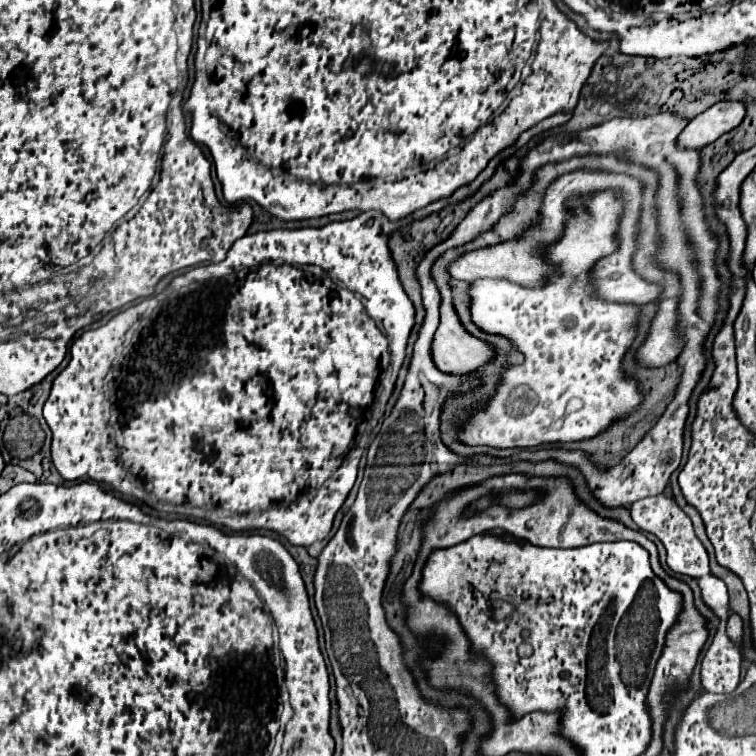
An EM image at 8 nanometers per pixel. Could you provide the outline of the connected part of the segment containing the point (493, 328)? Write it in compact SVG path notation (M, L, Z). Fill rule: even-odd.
M603 192L573 202L575 216L569 220L565 236L549 252L549 258L561 265L563 273L551 277L549 286L545 286L543 290L525 290L505 280L477 280L477 284L471 284L473 322L487 332L511 338L515 348L525 354L525 362L521 366L509 368L503 374L497 396L491 400L485 412L475 414L469 420L459 440L471 446L487 444L497 448L533 448L551 442L577 442L603 432L613 420L631 414L639 406L641 394L637 392L637 384L625 378L625 374L621 372L621 358L635 338L637 308L629 304L607 304L593 294L593 288L589 284L591 266L597 260L612 254L617 247L615 241L623 213L621 210L621 200L613 192Z

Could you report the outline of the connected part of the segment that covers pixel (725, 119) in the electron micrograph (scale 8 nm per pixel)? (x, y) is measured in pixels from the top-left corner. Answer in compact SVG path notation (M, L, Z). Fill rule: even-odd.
M717 102L683 128L675 140L675 146L683 150L699 150L741 124L743 116L745 106L741 102Z

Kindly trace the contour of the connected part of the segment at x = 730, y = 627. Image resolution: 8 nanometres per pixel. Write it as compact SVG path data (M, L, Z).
M731 614L727 620L727 636L735 642L741 644L743 642L743 620L739 614Z

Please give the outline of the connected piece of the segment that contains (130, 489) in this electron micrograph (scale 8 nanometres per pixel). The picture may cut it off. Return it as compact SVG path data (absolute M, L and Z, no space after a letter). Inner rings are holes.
M439 200L437 204L429 204L429 208L421 208L421 212L415 212L413 216L407 216L405 220L399 222L385 220L385 216L377 216L377 212L363 212L351 220L331 222L323 228L271 230L271 232L245 234L231 246L225 262L199 266L195 270L179 274L171 280L171 284L163 292L151 296L147 302L135 304L115 314L107 324L95 330L85 330L71 344L71 360L67 368L61 370L59 376L53 380L51 394L43 408L43 416L53 432L53 442L51 442L53 464L61 474L61 478L103 482L125 496L145 502L149 508L157 512L207 520L211 524L219 524L235 532L271 530L283 536L293 546L311 546L313 542L325 540L331 532L335 514L339 512L349 490L355 484L359 460L361 454L365 452L363 440L359 440L361 442L359 450L353 448L359 436L357 430L365 422L371 409L372 413L384 414L406 356L411 326L415 324L415 308L401 286L397 264L389 250L389 236L395 230L413 224L415 220L439 212L447 204L449 204L447 200ZM367 304L377 304L377 318L373 312L369 312Z

